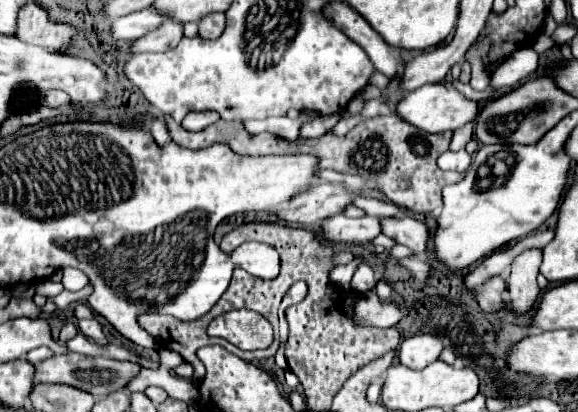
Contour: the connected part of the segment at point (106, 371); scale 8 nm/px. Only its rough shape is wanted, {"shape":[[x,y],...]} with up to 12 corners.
{"shape":[[53,354],[33,384],[69,384],[93,396],[127,392],[139,362]]}

